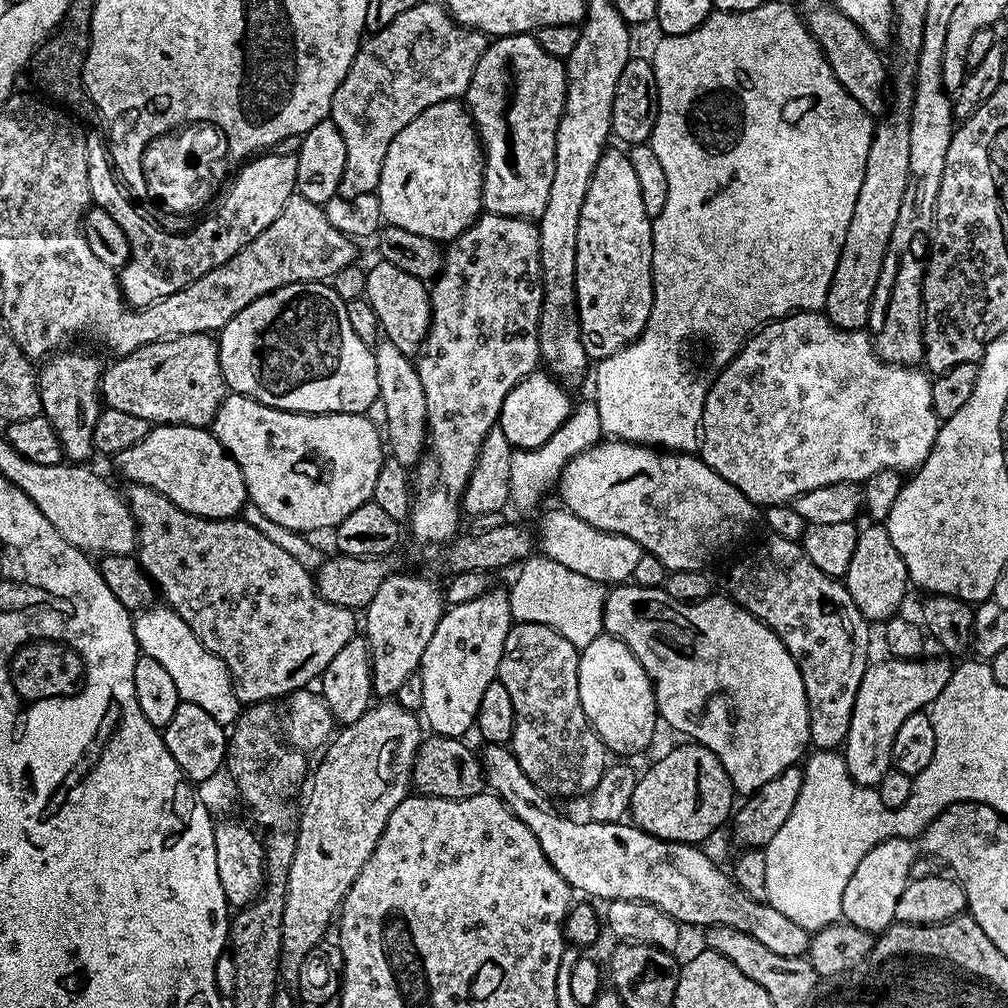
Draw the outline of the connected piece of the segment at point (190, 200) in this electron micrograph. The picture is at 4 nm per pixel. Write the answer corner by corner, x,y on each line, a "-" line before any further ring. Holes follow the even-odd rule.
207,121
185,125
181,136
168,136
158,139
148,150
144,158
143,172
146,178
147,190
153,201
164,202
165,206
174,212
186,212
200,205
210,194
212,186
196,175
194,154
200,154
206,143
206,136
221,133
219,128
-
176,146
176,148
172,148

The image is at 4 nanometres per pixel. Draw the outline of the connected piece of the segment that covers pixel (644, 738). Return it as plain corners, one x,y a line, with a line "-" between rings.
601,634
594,642
579,649
580,665
578,666
578,694
582,698
582,710
586,714
592,729
602,738
604,747
609,753
620,758
632,758
635,752
640,752
652,740
658,725
656,711
656,695
652,689
652,679
646,674
642,662
634,658
634,654
618,638

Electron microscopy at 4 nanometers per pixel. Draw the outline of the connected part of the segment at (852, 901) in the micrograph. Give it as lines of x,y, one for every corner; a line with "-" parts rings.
887,840
885,844
874,846
874,850
858,862
858,870
848,876
846,890
840,892
840,914
847,923
873,934
884,931
884,915
894,912
896,899
910,880
914,859
912,846
912,840

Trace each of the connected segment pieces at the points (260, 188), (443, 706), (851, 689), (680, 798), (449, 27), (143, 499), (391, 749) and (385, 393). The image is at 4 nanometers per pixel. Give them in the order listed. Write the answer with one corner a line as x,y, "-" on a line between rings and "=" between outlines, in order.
89,135
87,142
86,170
92,204
106,210
106,214
110,214
114,222
118,222
132,251
124,267
119,269
118,283
123,299
133,308
150,306
190,286
190,282
202,278
202,274
210,274
210,270
230,262
234,254
250,246
250,242
254,242
254,238
258,238
258,234
262,234
262,230
266,230
266,226
270,226
274,218
282,214
282,206
286,206
296,190
295,155
257,155
241,167
245,168
237,174
232,189
225,194
220,209
213,216
206,217
193,232
188,232
185,236
171,236
158,225
151,224
135,208
133,197
126,191
116,168
113,167
105,137
=
499,586
482,594
482,598
474,598
474,602
453,604
445,611
438,622
438,630
434,630
434,638
430,638
422,654
418,669
422,678
422,720
427,727
428,724
432,727
431,731
435,735
464,738
468,731
473,731
478,705
482,703
482,694
486,686
490,686
497,679
506,634
512,629
513,623
509,593
=
769,535
749,556
736,560
724,576
724,588
728,599
745,608
751,616
760,619
786,646
790,658
796,660
802,674
802,686
806,690
808,703
808,739
816,750
836,750
845,743
850,730
851,712
858,696
859,684
870,665
868,658
869,621
854,606
847,588
835,576
827,576
810,558
806,558
803,547
795,540
=
695,742
680,743
684,744
670,749
637,779
630,816
636,827
652,836
700,846
733,815
732,780
709,748
=
421,2
406,10
406,14
398,14
390,26
369,35
361,43
346,78
338,90
334,90
332,99
330,118
342,134
342,142
346,142
346,170
342,174
338,195
355,198
357,194
376,192
382,178
382,162
386,162
386,150
390,150
394,134
398,134
402,126
410,126
410,122
418,118
426,106
434,106
443,100
454,100
467,93
478,59
476,40
477,33
457,24
448,15
443,3
=
132,484
129,489
129,492
126,492
126,499
136,523
135,559
143,568
144,573
152,579
152,583
156,585
157,593
162,597
163,603
176,612
178,618
182,618
182,622
186,622
186,626
190,626
190,630
194,630
198,642
202,642
202,646
206,646
206,650
213,652
227,666
228,676
232,679
232,695
240,701
241,705
251,706
265,702
276,702
279,696
287,698
294,692
307,689
311,685
308,683
311,680
313,683
324,673
326,666
330,666
331,660
339,654
342,646
346,646
346,642
357,639
357,613
351,608
343,608
326,598
322,598
313,573
304,568
302,562
298,562
298,558
286,554
286,550
282,550
282,546
270,542
270,538
266,538
266,534
262,534
262,530
254,530
254,526
250,526
250,522
246,522
242,518
231,520
202,518
174,506
174,502
170,502
170,498
158,494
158,490
154,490
150,486
=
376,702
366,714
362,714
362,718
358,718
358,722
343,725
323,749
319,757
321,760
317,764
315,761
306,788
308,801
303,801
300,810
294,862
290,862
290,878
286,884
286,910
282,914
280,951
280,976
283,979
295,982
306,954
310,954
310,950
314,950
314,946
318,946
329,935
328,927
331,924
333,927
340,903
346,898
350,886
354,886
354,878
362,874
366,858
374,854
374,846
378,846
378,838
382,830
386,830
386,822
390,814
394,814
394,806
398,806
398,802
410,794
412,767
422,739
420,728
422,724
417,713
407,712
401,704
395,702
=
381,338
374,345
374,362
380,387
378,398
384,404
386,444
390,449
391,459
402,462
402,466
411,469
420,463
428,448
428,411
422,382
416,373
413,357
402,354
402,350
398,350
398,346
394,346
390,339

